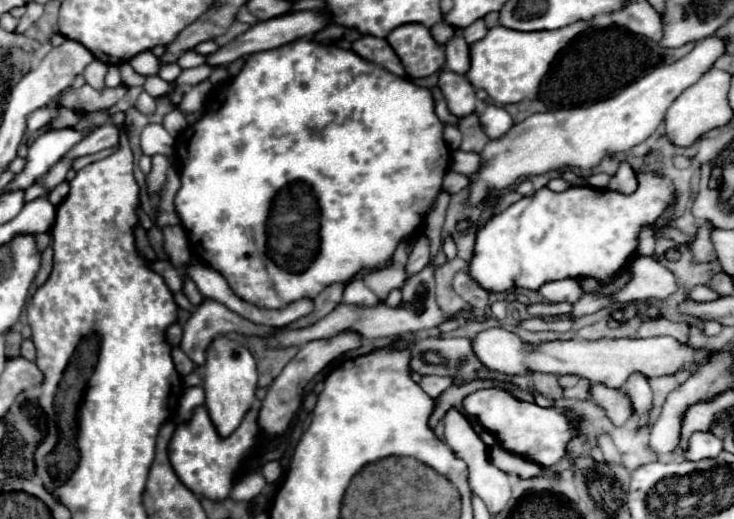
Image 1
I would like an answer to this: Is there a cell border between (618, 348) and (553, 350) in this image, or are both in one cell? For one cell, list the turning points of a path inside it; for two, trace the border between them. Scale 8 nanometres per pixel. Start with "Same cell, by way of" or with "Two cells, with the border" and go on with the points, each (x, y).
Same cell, by way of (586, 358)

